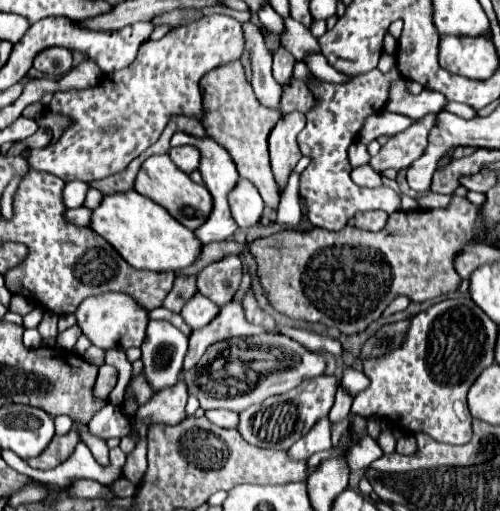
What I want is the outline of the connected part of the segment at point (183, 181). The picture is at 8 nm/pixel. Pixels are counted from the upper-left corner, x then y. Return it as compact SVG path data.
M168 154L164 156L150 156L138 176L136 176L136 184L134 184L134 190L148 196L150 200L154 200L156 204L160 204L162 208L166 208L178 222L182 222L184 226L188 226L190 230L196 230L200 228L208 214L212 212L212 196L210 192L206 190L206 186L200 186L196 182L192 182L192 178L188 174L184 174L170 158Z

